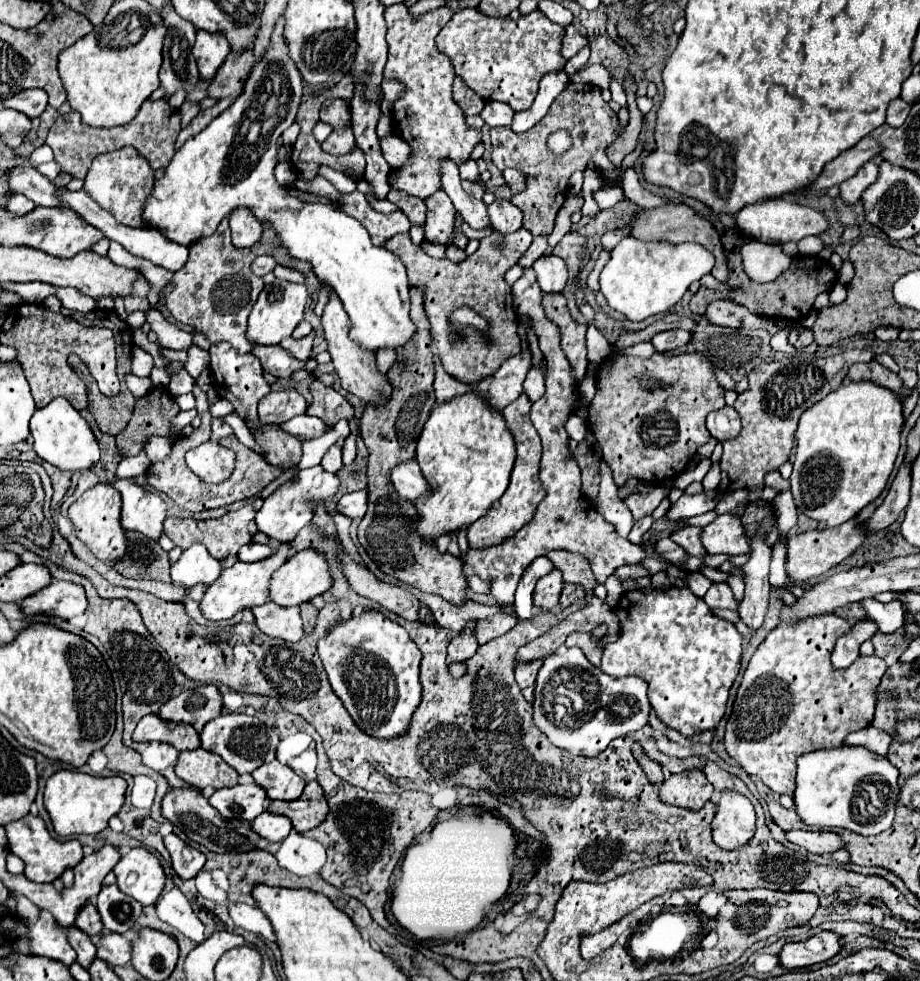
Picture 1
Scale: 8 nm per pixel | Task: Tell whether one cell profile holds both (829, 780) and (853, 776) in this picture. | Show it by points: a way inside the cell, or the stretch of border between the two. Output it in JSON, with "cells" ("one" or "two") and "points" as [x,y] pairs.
{"cells":"one","points":[[841,776]]}

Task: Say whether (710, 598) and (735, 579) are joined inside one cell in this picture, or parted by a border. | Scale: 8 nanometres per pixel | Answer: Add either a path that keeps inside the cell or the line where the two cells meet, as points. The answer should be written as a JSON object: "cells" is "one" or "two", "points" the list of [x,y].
{"cells":"two","points":[[725,582],[728,583],[730,590],[734,593],[735,599],[738,601],[738,603],[740,603]]}

